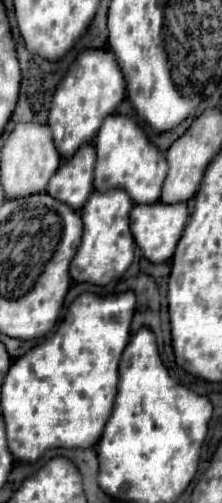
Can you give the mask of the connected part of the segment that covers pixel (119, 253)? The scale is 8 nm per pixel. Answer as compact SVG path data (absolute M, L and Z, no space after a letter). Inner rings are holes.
M109 189L105 193L93 191L85 207L81 209L83 217L83 241L77 249L77 255L71 261L71 277L75 281L89 281L97 285L107 285L111 279L121 277L133 261L135 239L129 229L129 211L133 207L131 197L125 189Z

